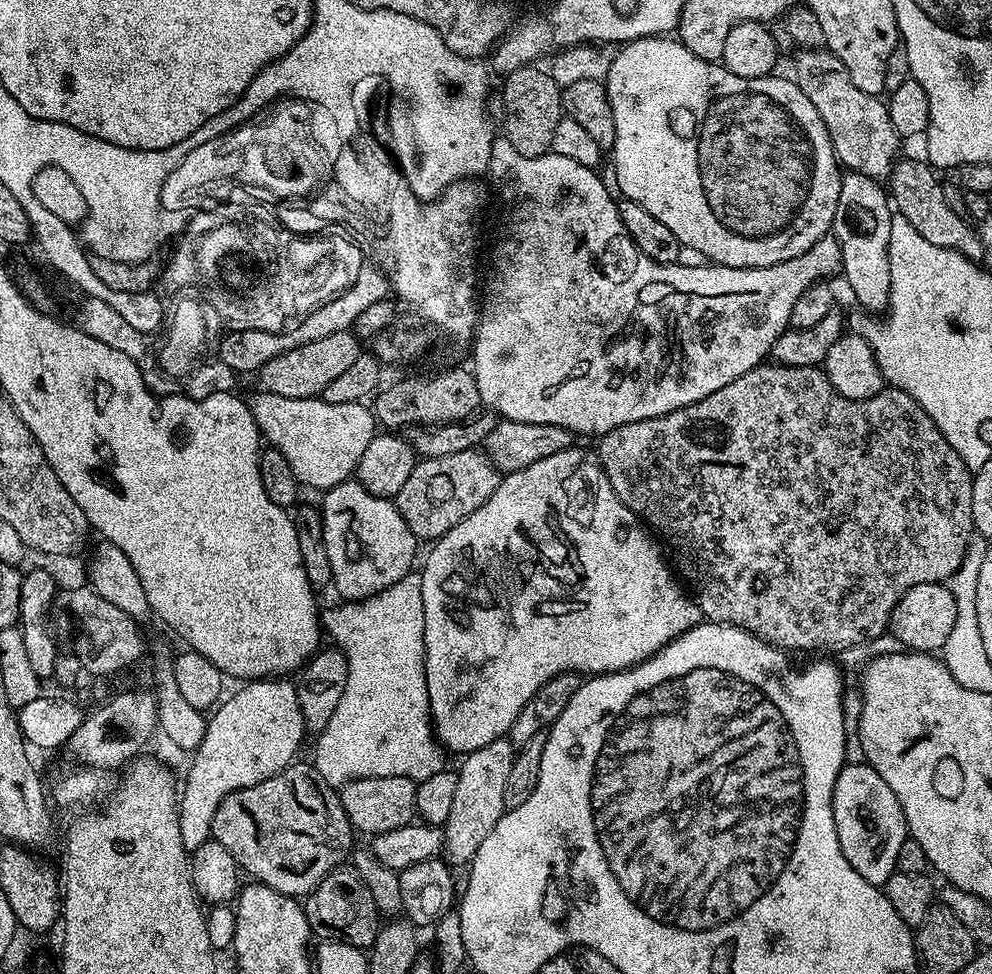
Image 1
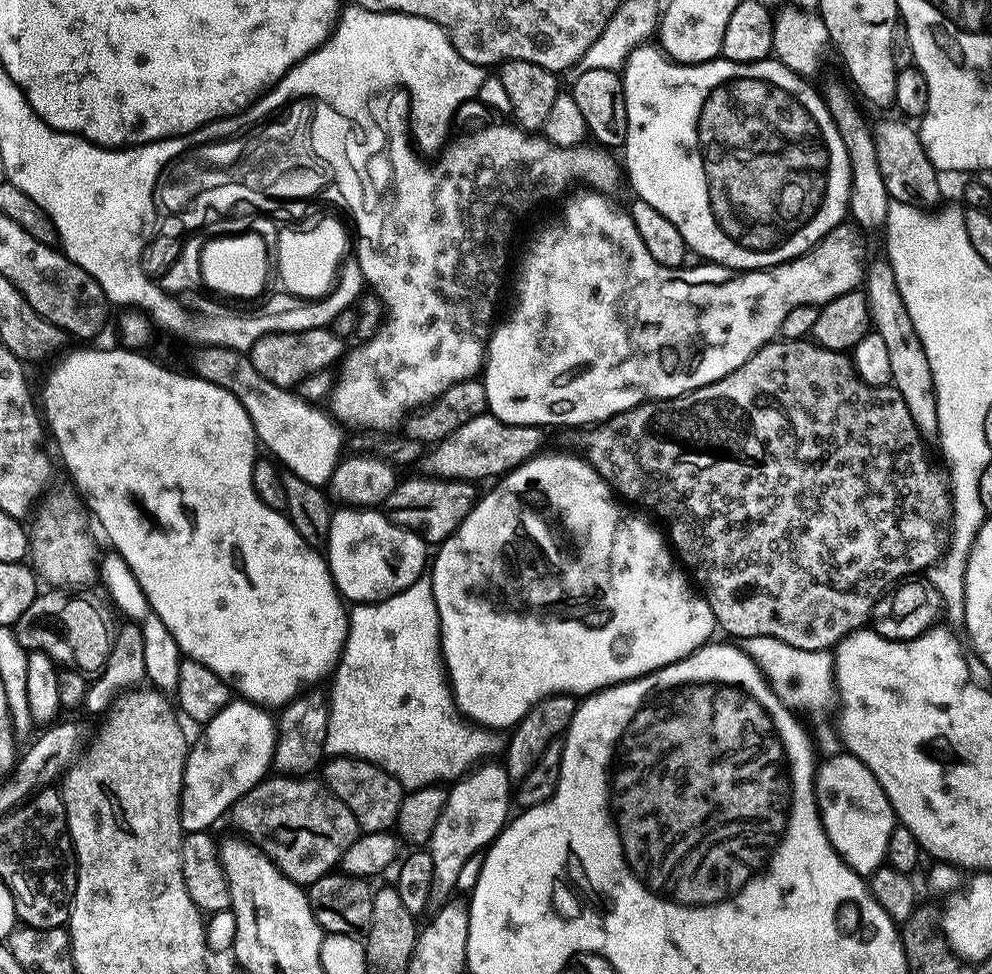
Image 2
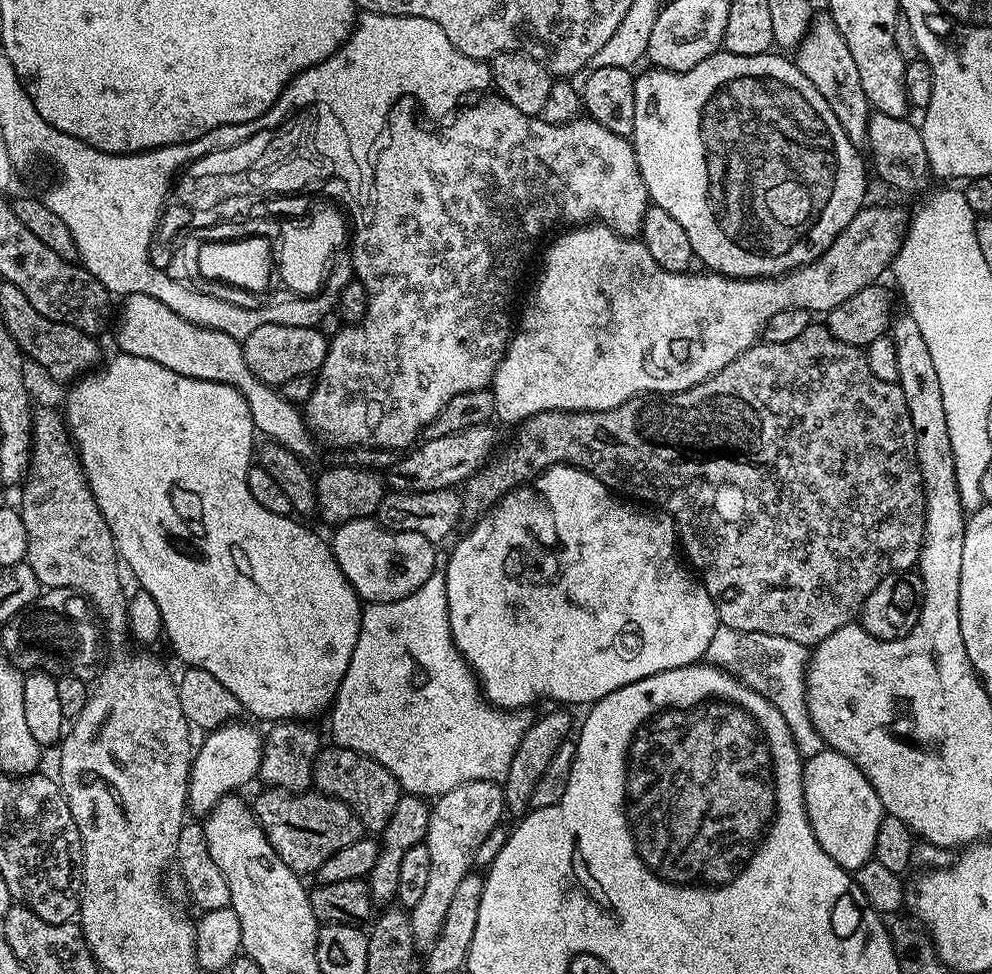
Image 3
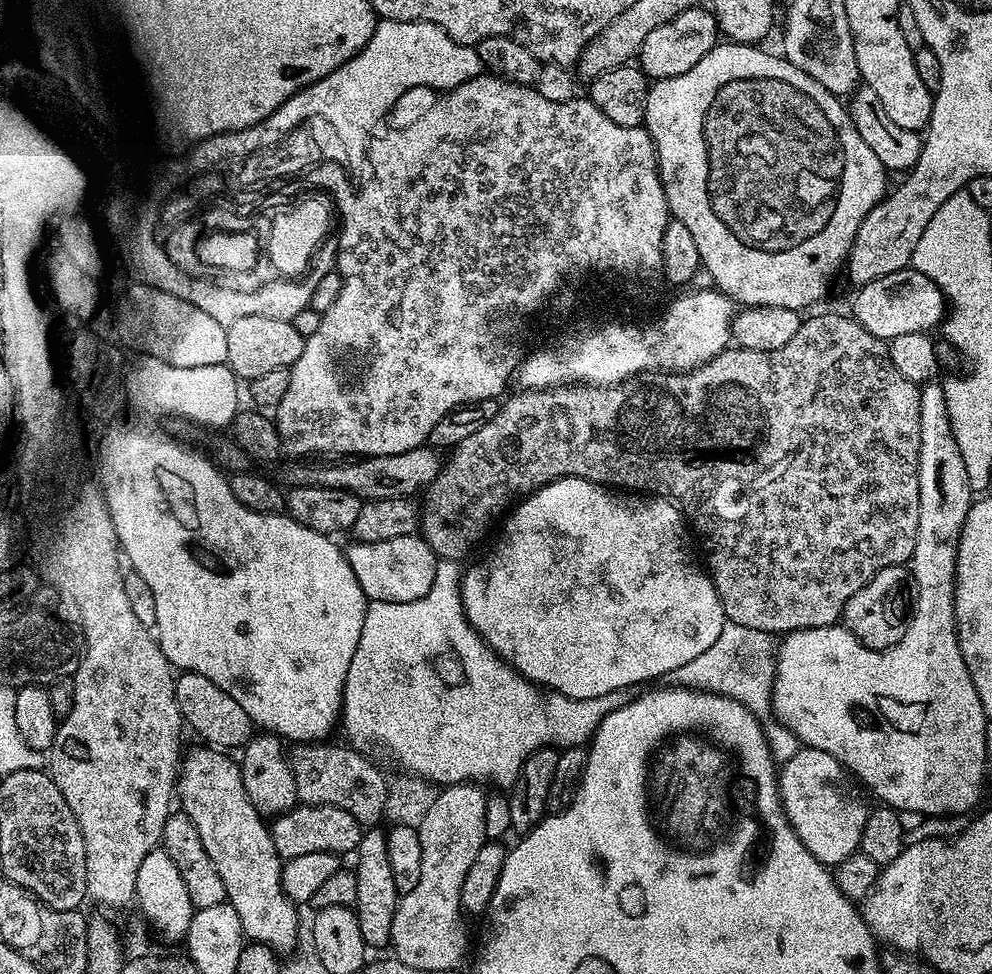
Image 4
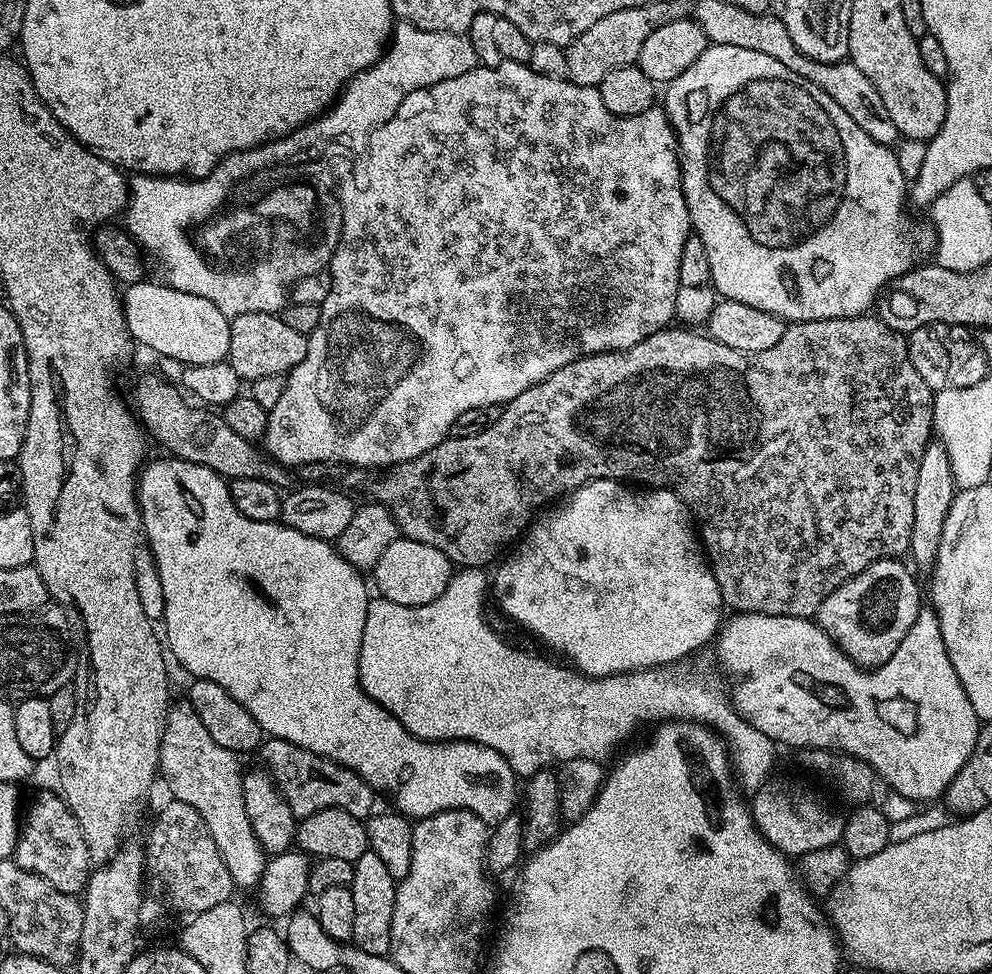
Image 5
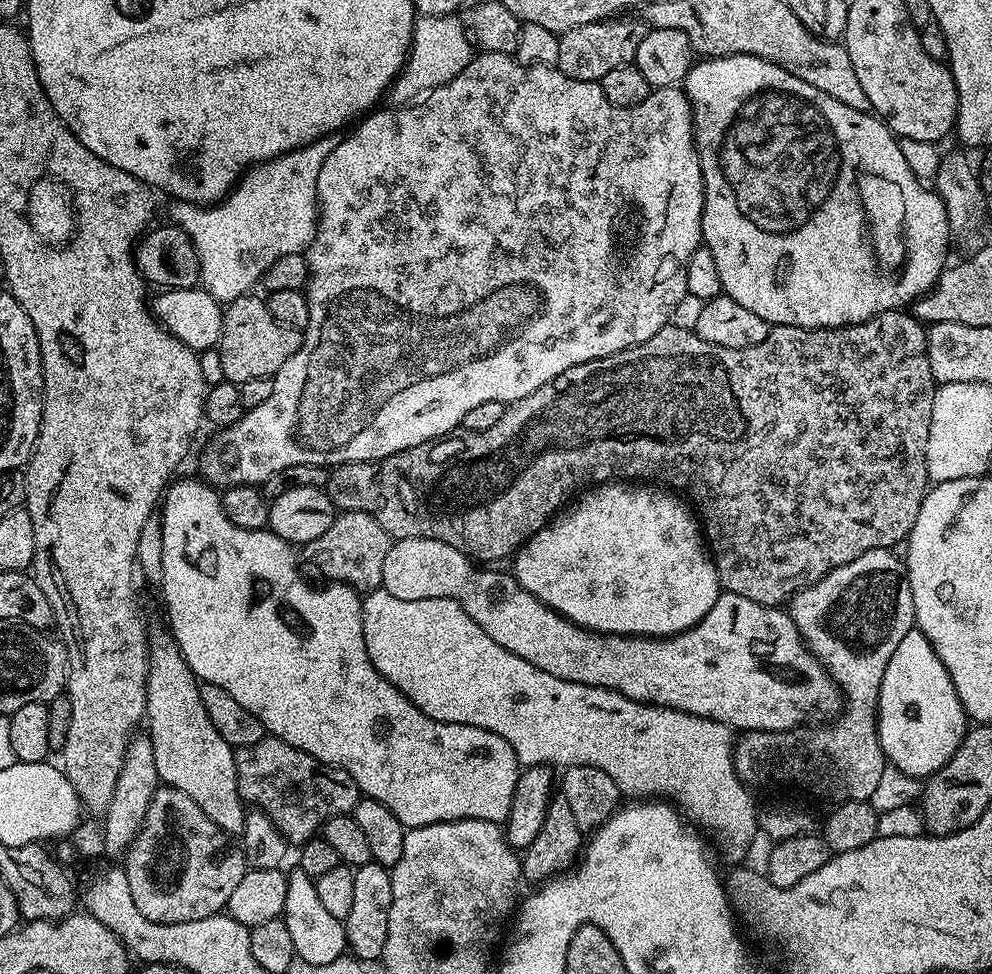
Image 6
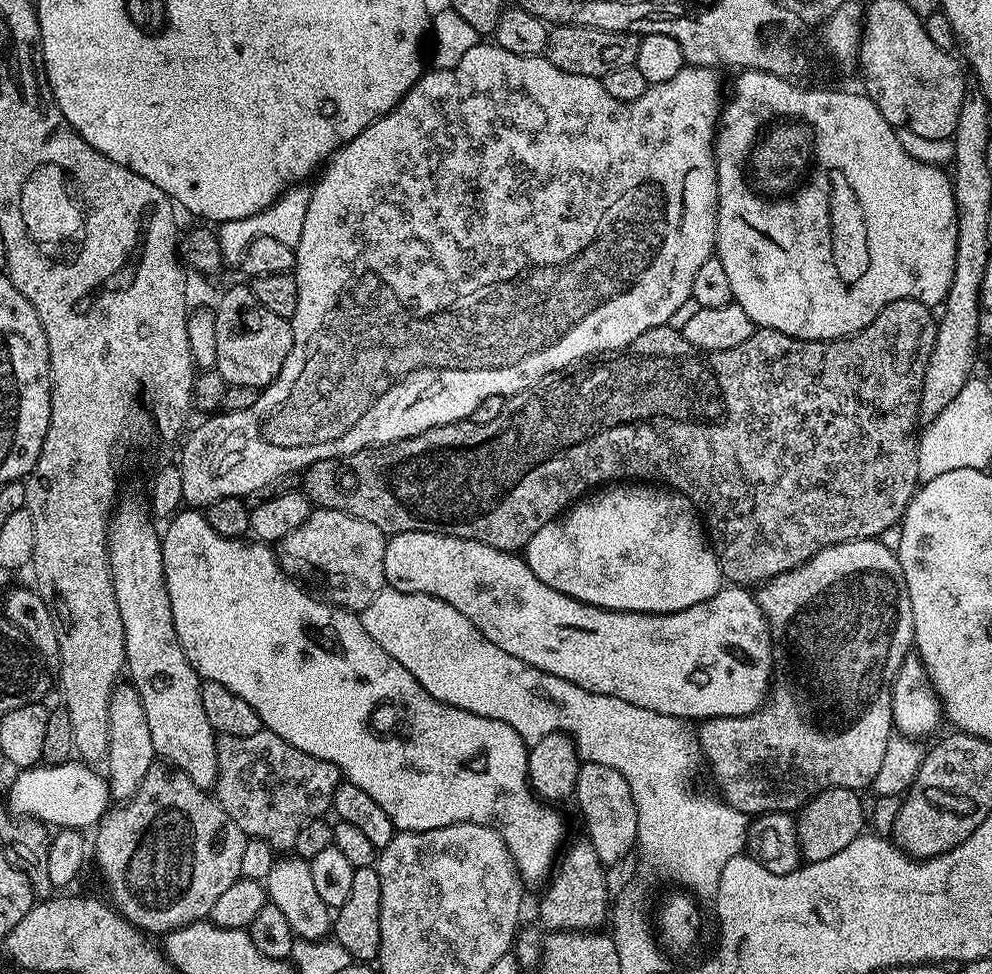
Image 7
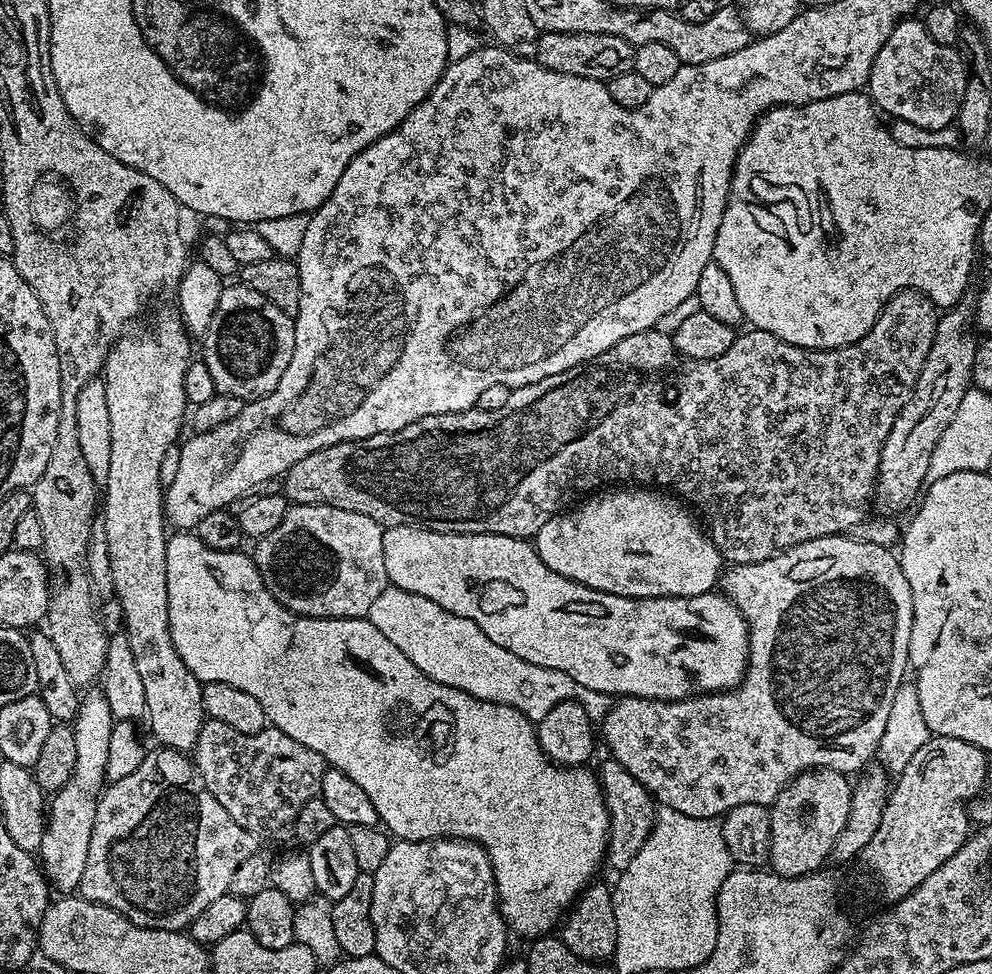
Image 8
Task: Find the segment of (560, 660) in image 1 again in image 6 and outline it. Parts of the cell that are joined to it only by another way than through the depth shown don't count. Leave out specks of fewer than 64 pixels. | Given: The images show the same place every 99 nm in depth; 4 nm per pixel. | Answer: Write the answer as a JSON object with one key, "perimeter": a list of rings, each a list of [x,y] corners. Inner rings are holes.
{"perimeter":[[[605,482],[585,491],[567,511],[557,515],[555,519],[545,524],[542,530],[534,533],[520,547],[519,552],[515,553],[515,560],[514,575],[517,582],[527,592],[537,596],[547,608],[552,608],[555,612],[559,612],[561,616],[565,616],[571,624],[576,624],[580,628],[589,628],[592,632],[601,634],[659,636],[661,638],[676,636],[679,632],[685,632],[688,628],[694,627],[702,618],[706,618],[710,606],[714,606],[714,602],[722,591],[720,579],[716,573],[716,564],[712,561],[712,554],[706,543],[706,537],[702,531],[697,513],[675,491],[665,490],[660,486],[649,486],[644,482]]]}

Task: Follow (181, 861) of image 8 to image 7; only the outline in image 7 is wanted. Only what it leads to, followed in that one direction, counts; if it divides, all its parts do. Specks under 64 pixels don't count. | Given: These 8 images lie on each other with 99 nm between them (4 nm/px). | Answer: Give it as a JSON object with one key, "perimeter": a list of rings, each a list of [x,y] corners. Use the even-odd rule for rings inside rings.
{"perimeter":[[[163,762],[153,764],[151,770],[142,778],[142,786],[129,799],[123,801],[119,806],[113,807],[104,813],[100,823],[94,829],[96,835],[96,864],[100,867],[100,872],[104,875],[104,880],[108,883],[108,892],[112,895],[111,903],[115,905],[117,911],[129,924],[143,930],[145,933],[160,932],[167,934],[173,932],[175,928],[181,928],[187,924],[194,924],[211,917],[214,902],[218,902],[218,897],[227,890],[229,886],[234,886],[236,880],[241,879],[242,870],[242,850],[246,850],[249,837],[244,835],[244,831],[222,810],[222,806],[205,789],[194,786],[186,774],[182,774],[177,768],[171,767]]]}

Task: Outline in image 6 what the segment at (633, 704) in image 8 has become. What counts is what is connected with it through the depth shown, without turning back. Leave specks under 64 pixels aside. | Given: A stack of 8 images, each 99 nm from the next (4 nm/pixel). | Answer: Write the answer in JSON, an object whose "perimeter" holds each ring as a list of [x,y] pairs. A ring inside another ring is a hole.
{"perimeter":[[[875,548],[866,554],[862,554],[858,558],[854,558],[854,562],[846,562],[844,566],[838,566],[834,570],[830,570],[830,574],[826,574],[818,582],[814,582],[810,586],[800,588],[799,591],[791,597],[790,603],[787,605],[786,611],[791,616],[794,626],[798,626],[800,636],[804,639],[810,651],[818,658],[826,671],[832,676],[832,680],[840,687],[842,693],[842,711],[835,718],[817,723],[815,726],[801,726],[799,728],[791,728],[785,732],[745,732],[735,741],[732,761],[736,766],[736,772],[740,775],[741,780],[749,786],[764,788],[767,784],[789,784],[792,788],[801,788],[804,792],[809,792],[812,796],[825,796],[831,802],[843,802],[846,800],[867,800],[871,798],[871,794],[877,789],[878,782],[881,781],[882,772],[885,768],[886,761],[884,751],[882,750],[882,742],[880,736],[876,732],[876,707],[878,706],[878,698],[880,697],[880,687],[882,686],[882,678],[886,674],[886,666],[890,666],[890,658],[894,655],[894,650],[898,650],[898,642],[902,642],[902,638],[906,638],[906,634],[915,625],[916,615],[914,614],[914,598],[910,590],[910,582],[908,581],[908,569],[905,561],[896,557],[895,551],[887,548]]]}

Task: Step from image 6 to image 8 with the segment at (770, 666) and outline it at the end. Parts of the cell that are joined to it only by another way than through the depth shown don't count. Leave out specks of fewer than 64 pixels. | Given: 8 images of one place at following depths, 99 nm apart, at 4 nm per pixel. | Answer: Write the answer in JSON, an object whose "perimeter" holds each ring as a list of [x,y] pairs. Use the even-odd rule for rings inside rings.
{"perimeter":[[[407,524],[406,526],[394,526],[393,528],[384,529],[384,537],[382,538],[382,554],[386,558],[386,574],[388,575],[388,583],[391,587],[401,588],[410,594],[422,594],[426,598],[430,598],[434,602],[438,602],[438,606],[442,606],[442,610],[450,610],[450,614],[454,614],[458,618],[466,618],[470,622],[474,622],[474,626],[478,626],[478,630],[482,630],[482,634],[486,634],[486,638],[490,638],[490,642],[498,642],[498,646],[502,646],[502,650],[510,650],[510,654],[518,654],[518,658],[526,658],[526,662],[534,662],[534,666],[546,666],[550,670],[562,670],[570,678],[574,678],[574,682],[578,686],[582,686],[586,690],[594,690],[595,692],[605,692],[609,698],[619,698],[621,696],[637,696],[638,698],[650,698],[651,700],[686,700],[693,696],[702,696],[713,692],[726,692],[729,688],[736,687],[740,679],[744,677],[744,671],[748,668],[748,624],[742,618],[742,614],[738,610],[738,606],[734,606],[728,597],[719,591],[713,590],[706,594],[698,594],[697,596],[659,596],[658,598],[646,598],[639,600],[638,598],[626,598],[618,594],[606,594],[602,590],[594,590],[590,586],[582,586],[582,582],[574,582],[570,578],[562,578],[562,574],[554,574],[542,562],[542,558],[536,553],[535,543],[529,542],[527,539],[519,540],[513,536],[503,536],[502,534],[474,534],[473,532],[431,532],[428,528],[418,528],[415,524]]]}

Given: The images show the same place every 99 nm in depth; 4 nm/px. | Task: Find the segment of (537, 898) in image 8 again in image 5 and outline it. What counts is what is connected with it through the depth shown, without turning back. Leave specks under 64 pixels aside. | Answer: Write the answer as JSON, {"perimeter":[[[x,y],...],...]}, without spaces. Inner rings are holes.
{"perimeter":[[[149,459],[141,467],[136,499],[140,502],[142,532],[146,537],[147,547],[151,548],[156,559],[158,578],[162,578],[162,594],[166,594],[162,632],[166,637],[166,648],[171,659],[176,659],[189,672],[189,677],[218,682],[218,686],[222,686],[222,690],[226,690],[226,694],[230,694],[234,702],[242,702],[242,706],[246,706],[250,714],[254,714],[254,722],[258,722],[258,726],[271,739],[294,742],[294,746],[302,746],[357,772],[372,787],[373,792],[381,797],[392,796],[391,807],[401,816],[423,818],[439,812],[449,812],[451,808],[464,808],[482,818],[485,824],[494,826],[502,818],[513,815],[515,808],[512,807],[515,804],[517,807],[518,804],[518,777],[510,762],[502,754],[498,754],[498,750],[490,750],[490,746],[482,746],[469,740],[420,740],[411,736],[406,726],[402,726],[402,722],[398,722],[398,718],[390,714],[390,710],[364,693],[364,687],[360,684],[360,647],[370,593],[360,577],[363,576],[361,569],[350,566],[350,562],[346,562],[346,558],[342,558],[342,554],[327,540],[302,534],[283,522],[254,522],[246,518],[246,514],[242,514],[230,498],[229,481],[214,470],[185,460],[164,459],[168,460]]]}

